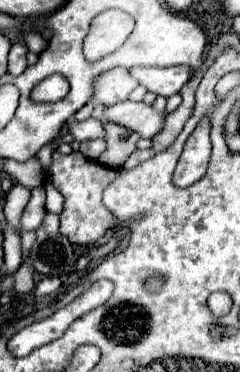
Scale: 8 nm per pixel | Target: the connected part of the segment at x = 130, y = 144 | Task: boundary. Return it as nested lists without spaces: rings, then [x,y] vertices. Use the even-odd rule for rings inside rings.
[[[107,123],[107,151],[99,157],[99,161],[111,169],[121,169],[127,157],[135,151],[135,143],[139,141],[139,135],[133,135],[133,131],[125,131],[125,127],[117,127]]]

